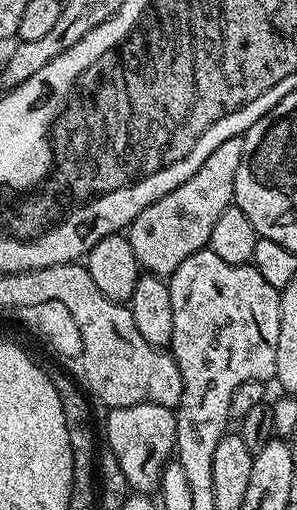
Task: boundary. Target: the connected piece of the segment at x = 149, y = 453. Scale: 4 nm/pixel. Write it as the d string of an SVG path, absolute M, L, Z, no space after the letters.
M134 405L112 409L106 415L105 445L113 451L121 471L125 471L128 490L154 494L161 483L163 468L175 452L175 409L160 405Z

